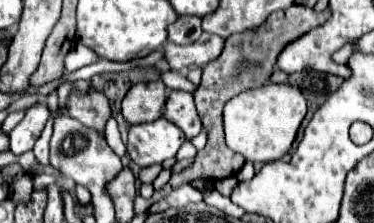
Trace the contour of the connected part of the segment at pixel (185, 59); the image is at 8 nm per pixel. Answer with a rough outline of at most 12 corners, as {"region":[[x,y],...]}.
{"region":[[204,33],[192,45],[164,45],[170,69],[204,67],[224,39]]}

